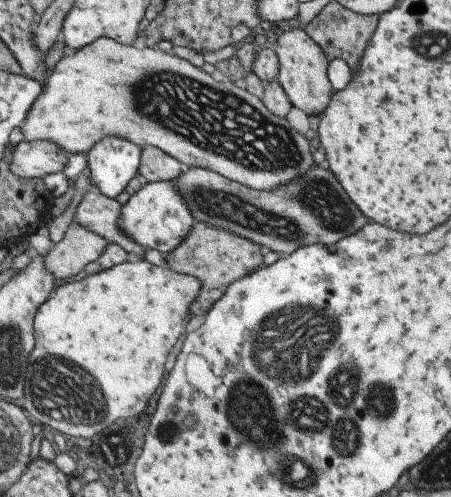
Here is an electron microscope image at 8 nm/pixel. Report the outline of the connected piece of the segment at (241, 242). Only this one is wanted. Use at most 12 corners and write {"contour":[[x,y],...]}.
{"contour":[[195,222],[167,267],[202,283],[190,314],[206,315],[265,250]]}

